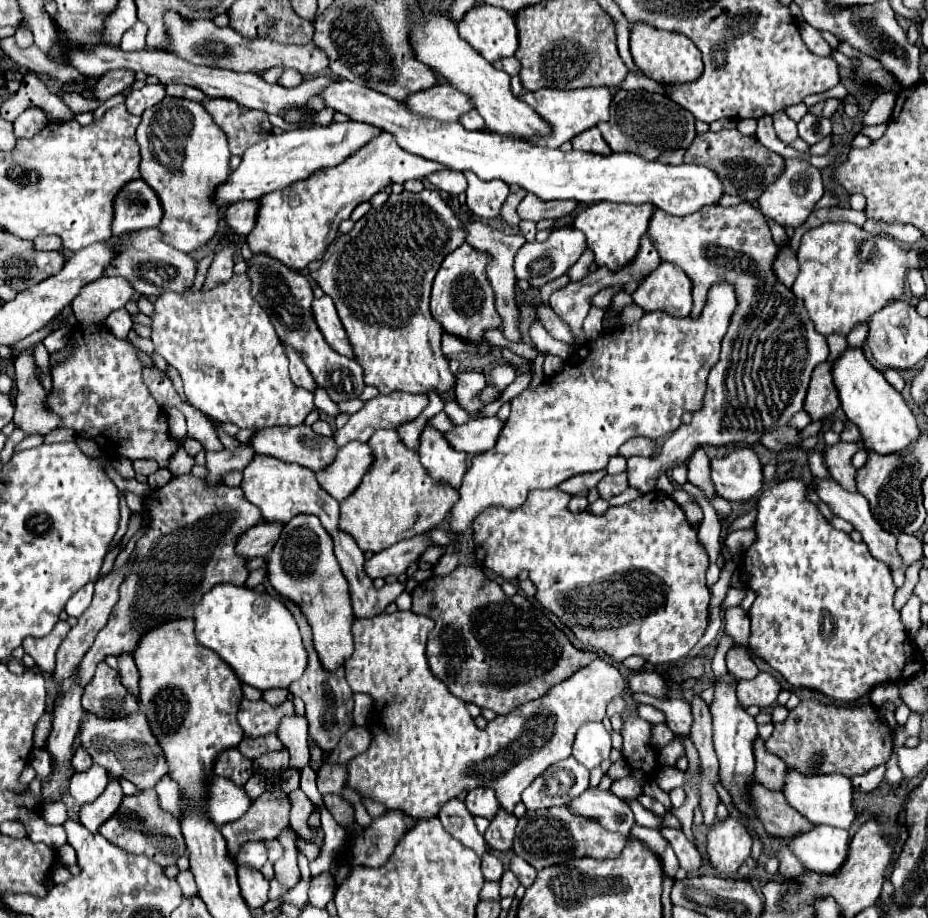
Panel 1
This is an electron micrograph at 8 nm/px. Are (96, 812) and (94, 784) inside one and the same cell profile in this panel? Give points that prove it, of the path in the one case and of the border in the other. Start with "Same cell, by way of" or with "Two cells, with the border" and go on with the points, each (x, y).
Two cells, with the border (82, 805), (89, 804), (94, 802), (94, 800), (97, 800), (104, 793), (105, 787), (108, 786), (109, 779)

